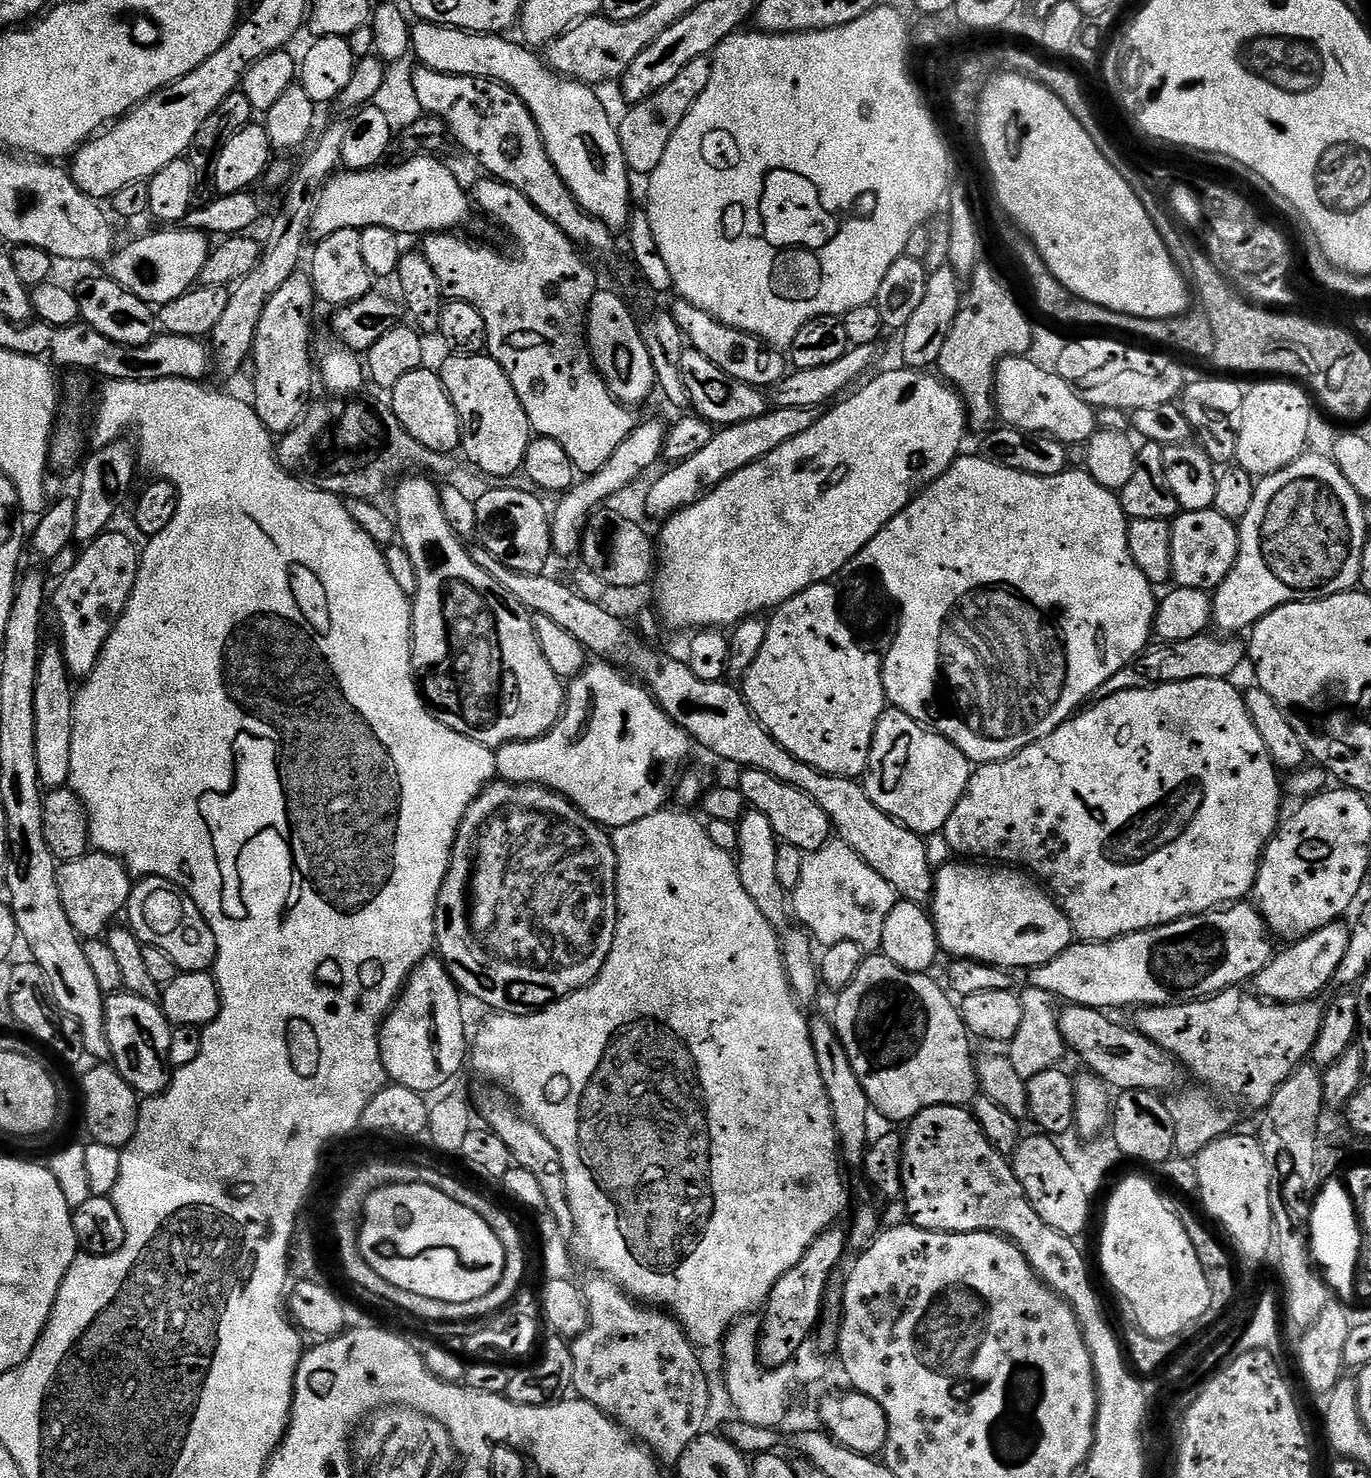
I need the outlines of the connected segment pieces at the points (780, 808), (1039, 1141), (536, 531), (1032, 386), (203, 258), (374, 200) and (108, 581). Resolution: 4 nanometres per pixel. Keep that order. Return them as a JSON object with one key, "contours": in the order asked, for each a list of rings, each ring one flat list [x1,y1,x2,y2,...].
{"contours":[[[745,768,739,773,738,787,744,795,745,805,749,809,766,814,770,818,770,826,774,826,777,837,790,846,798,846,805,854,816,852,823,844,833,839,832,821,818,806,818,802,810,799,802,790,790,786,786,782,778,782,770,773,753,768]],[[1047,1134,1035,1135,1025,1135,1012,1153,1010,1163,1014,1174,1022,1182,1030,1206,1034,1206,1038,1218,1042,1218,1046,1226,1067,1236,1080,1238,1092,1220,1093,1197,1086,1194,1081,1185,1080,1171,1066,1162,1055,1139]],[[492,488,489,492,484,492,481,496,477,495,475,497,476,501,476,533,478,535,479,543,486,546,486,550,490,550,490,554,494,554,494,558,498,558,498,562,502,562,506,566,510,566,510,570,518,570,522,574,541,574,543,567,546,566,546,560,553,551,552,540,551,540,551,519,550,512,547,508,544,509,544,504,539,500,541,497,537,495,535,491,527,490,528,492,523,492,520,488]],[[1027,355,1008,356,996,368,996,411,999,419,1007,427,1017,428,1020,432,1053,436,1054,439,1061,440,1065,446,1074,442,1087,444,1098,431,1096,424,1097,409,1085,402,1055,370,1048,369,1047,372,1046,369,1039,368,1034,361,1028,359,1032,358]],[[160,231,164,232,152,232,149,236,130,241,125,248,117,247,106,261,107,279,118,282,122,290,130,290,130,294,153,306,174,302,174,298,186,294,199,281,210,251,210,240,205,233]],[[416,154,405,164,396,164,393,168,389,166,377,166,367,168,361,172,350,172,341,170,332,176,331,180,320,192,319,204,313,212,311,222,311,235,316,238,323,238,334,234,338,230,350,230,369,228,370,226,386,226,386,230,399,232,401,237,417,236,423,238,437,232,455,233,467,222,474,212,474,204,464,193,460,180,443,164,436,160,432,154]],[[109,530,100,535,83,549,84,552,72,564,72,569,64,576,60,585,55,585,54,595,50,600,50,608,56,611,56,620,60,623,60,637,58,643,64,649,64,657,68,663,68,670,76,678,87,678,94,670,118,618,126,610,130,602,130,594,136,585,138,570,140,569,141,549,124,532]]]}

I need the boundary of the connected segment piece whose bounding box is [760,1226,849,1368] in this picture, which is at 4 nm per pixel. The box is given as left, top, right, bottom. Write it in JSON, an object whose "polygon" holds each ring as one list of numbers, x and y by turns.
{"polygon":[[840,1226,828,1228,806,1250,802,1262,782,1274,768,1296,768,1303,762,1309,762,1323,760,1325,760,1363,765,1368,781,1368,796,1359,799,1348,809,1343,808,1335,813,1335,819,1325,824,1311,824,1295,833,1272,841,1267,840,1259,844,1252,849,1251,848,1233]]}

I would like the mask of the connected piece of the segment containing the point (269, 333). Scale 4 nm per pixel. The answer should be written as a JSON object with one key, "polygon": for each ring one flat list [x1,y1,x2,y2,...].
{"polygon":[[296,271,292,277,282,283,270,296,265,310,258,322,254,334,250,364,256,367,256,400,254,407,258,418,268,431,273,434,283,434,290,431,303,418,304,412,310,405,312,392,312,376,314,380,314,364,312,368,312,311,318,305,318,297,312,285,311,275,307,271]]}

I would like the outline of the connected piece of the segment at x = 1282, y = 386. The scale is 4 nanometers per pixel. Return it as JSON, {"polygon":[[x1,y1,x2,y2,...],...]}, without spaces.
{"polygon":[[1272,378,1269,384,1256,384,1245,391,1242,402,1242,414,1238,426,1238,446,1236,447,1235,463,1246,470,1254,478,1263,478,1290,466,1302,455,1305,455,1308,435,1312,432,1311,395,1299,383,1285,382,1280,378]]}

